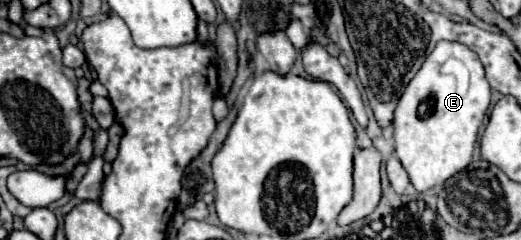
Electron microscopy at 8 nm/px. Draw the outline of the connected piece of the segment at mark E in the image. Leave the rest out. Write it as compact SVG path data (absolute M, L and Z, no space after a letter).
M440 41L426 57L394 111L394 151L416 191L444 185L446 179L468 167L490 93L478 55L462 43Z

